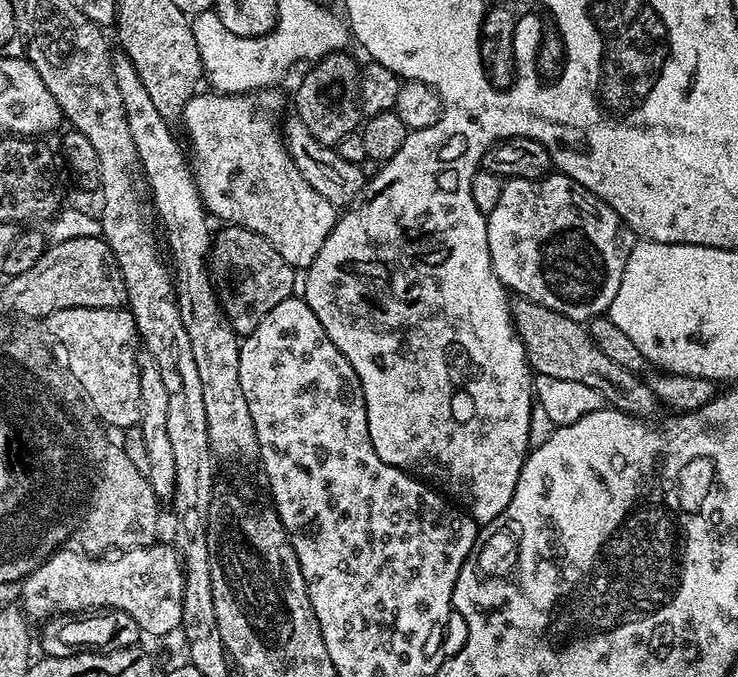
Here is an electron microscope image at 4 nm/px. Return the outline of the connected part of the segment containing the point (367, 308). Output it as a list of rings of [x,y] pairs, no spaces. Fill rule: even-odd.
[[[345,211],[330,230],[326,242],[322,242],[322,250],[318,250],[314,262],[303,273],[302,298],[310,310],[314,310],[318,322],[322,322],[322,330],[326,330],[330,342],[342,350],[346,362],[354,366],[354,374],[358,374],[366,402],[366,426],[378,458],[422,481],[431,482],[449,501],[467,512],[477,525],[483,526],[498,518],[498,514],[510,506],[510,498],[514,498],[518,474],[522,474],[524,460],[530,451],[528,435],[534,403],[534,373],[512,324],[509,293],[498,274],[494,274],[490,246],[486,245],[484,252],[352,252],[352,215]]]

